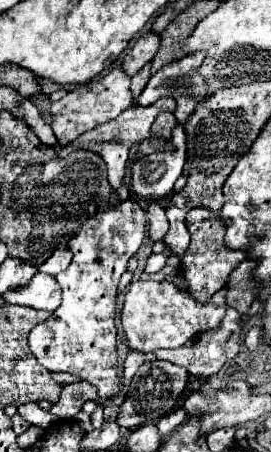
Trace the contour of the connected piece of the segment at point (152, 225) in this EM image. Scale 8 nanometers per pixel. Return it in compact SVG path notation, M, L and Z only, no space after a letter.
M150 202L150 206L148 206L148 238L152 242L158 242L166 236L166 232L168 232L168 218L166 218L164 208L156 202Z

